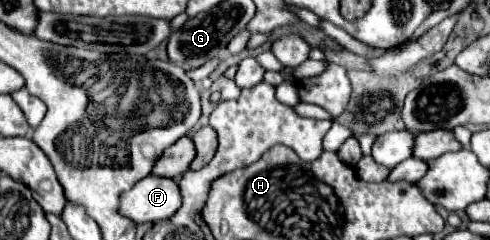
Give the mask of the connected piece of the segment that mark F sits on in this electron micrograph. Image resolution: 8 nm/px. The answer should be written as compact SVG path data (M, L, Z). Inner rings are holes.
M148 175L138 181L120 199L122 215L134 219L134 223L148 223L170 219L182 205L182 195L176 179Z

